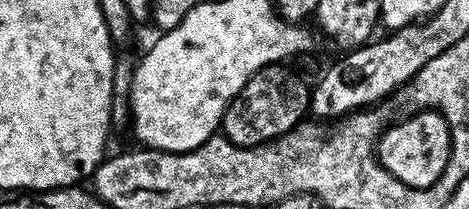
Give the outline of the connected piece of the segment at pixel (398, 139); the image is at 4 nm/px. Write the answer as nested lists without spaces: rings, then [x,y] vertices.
[[[418,110],[407,120],[391,123],[378,137],[376,155],[378,161],[386,167],[404,186],[413,188],[431,188],[444,174],[450,157],[450,127],[438,110]]]

